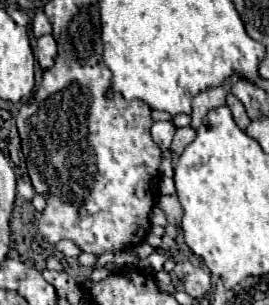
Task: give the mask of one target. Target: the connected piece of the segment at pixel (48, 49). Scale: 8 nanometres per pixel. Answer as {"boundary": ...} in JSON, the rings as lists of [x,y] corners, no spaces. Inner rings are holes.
{"boundary":[[[50,34],[44,36],[44,38],[38,38],[36,60],[38,60],[40,68],[48,70],[54,64],[54,58],[56,58],[56,42],[54,42],[54,38]]]}

